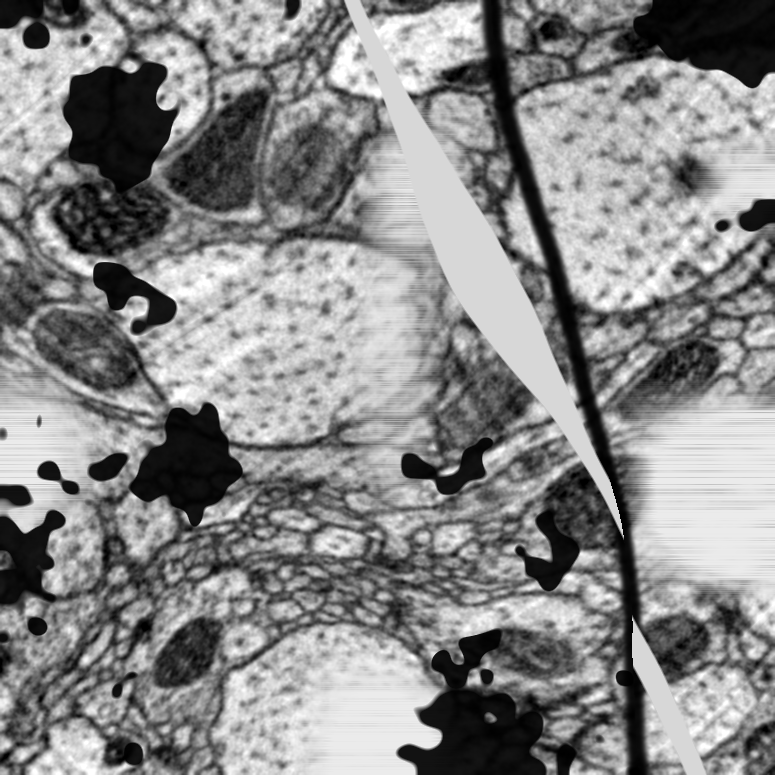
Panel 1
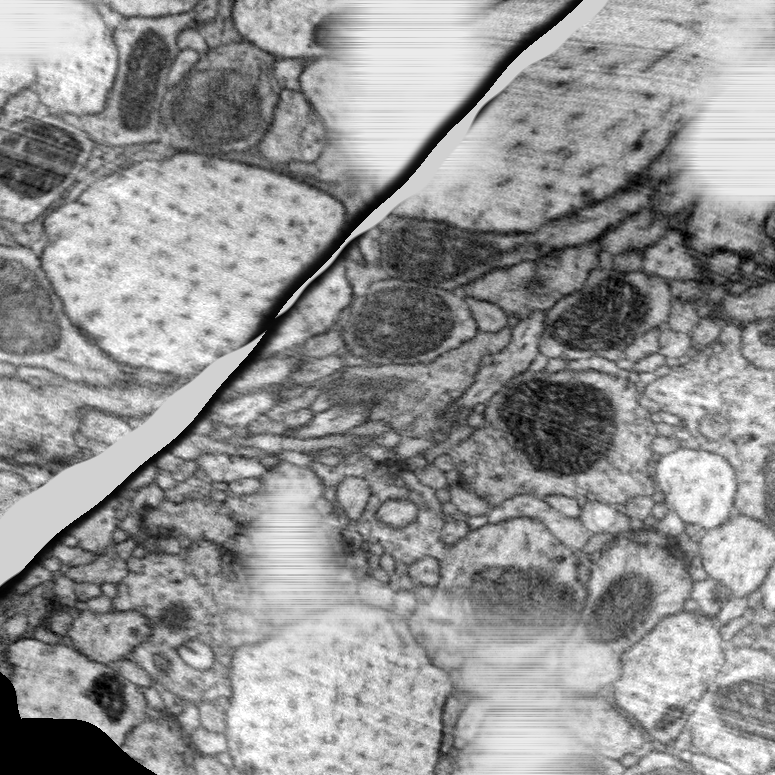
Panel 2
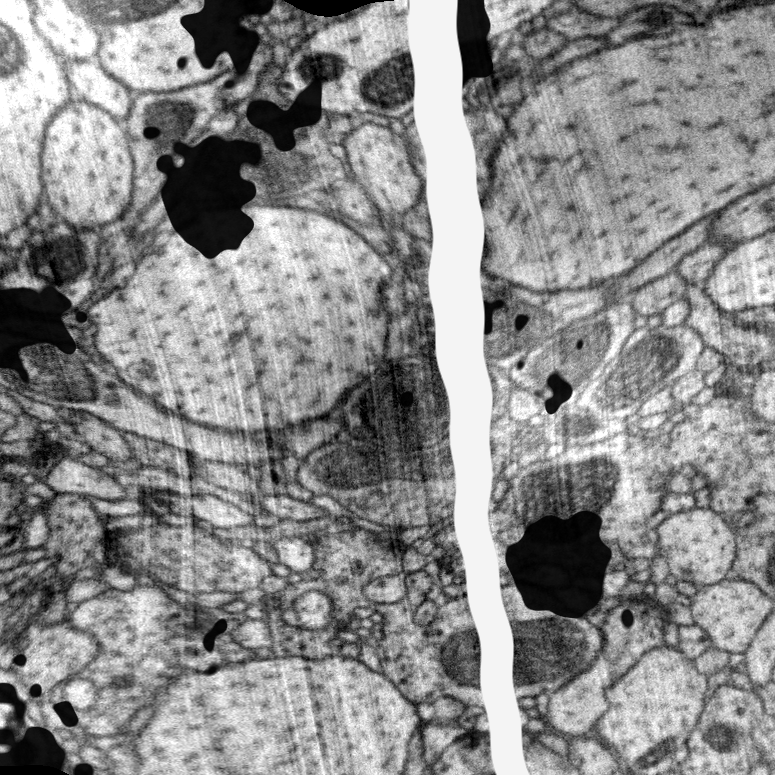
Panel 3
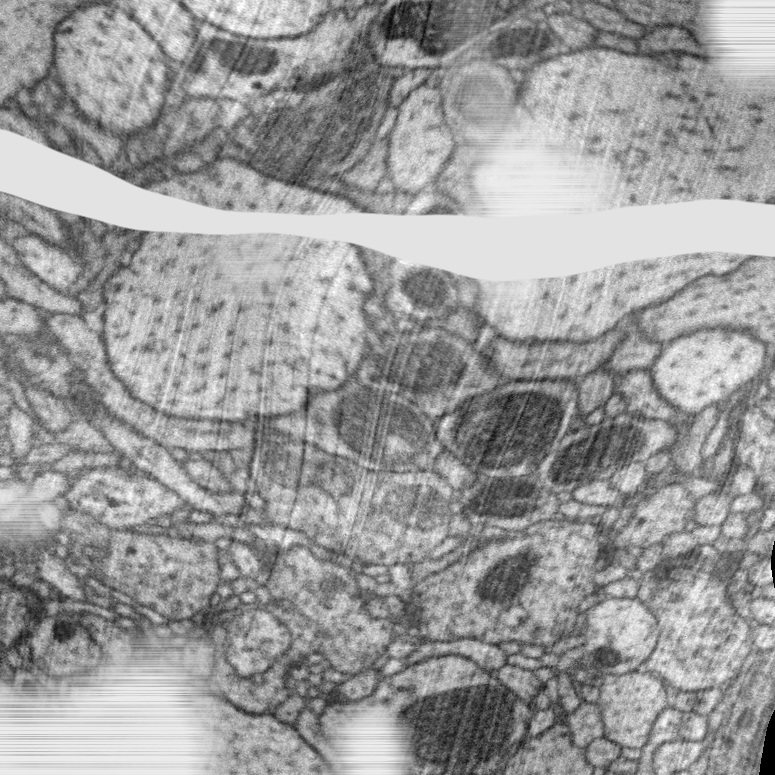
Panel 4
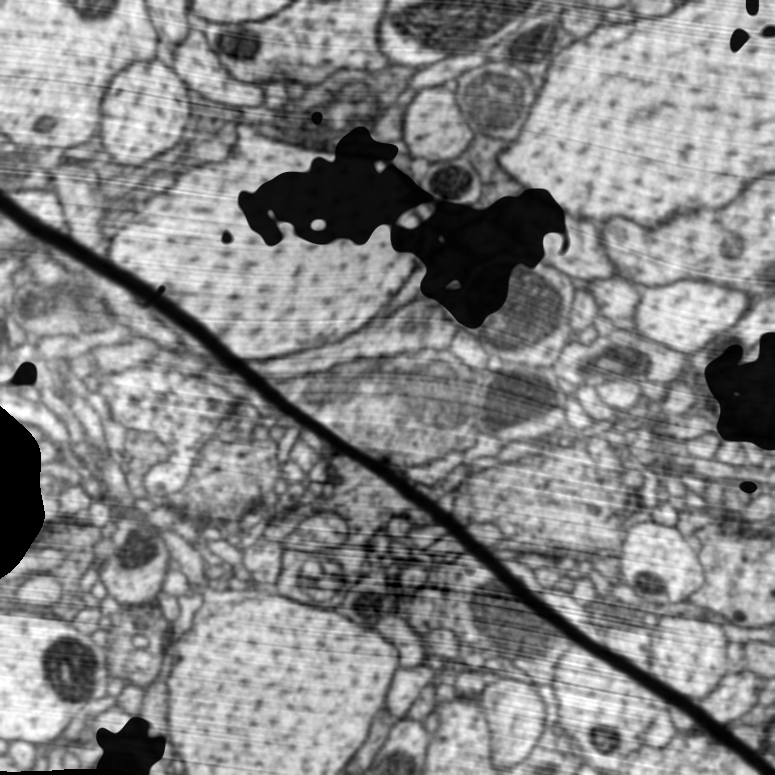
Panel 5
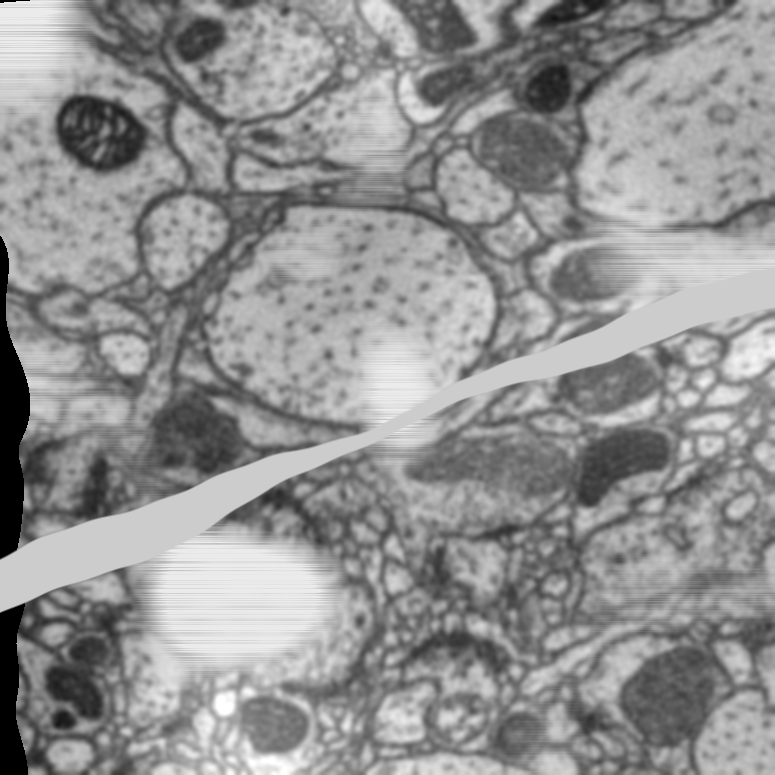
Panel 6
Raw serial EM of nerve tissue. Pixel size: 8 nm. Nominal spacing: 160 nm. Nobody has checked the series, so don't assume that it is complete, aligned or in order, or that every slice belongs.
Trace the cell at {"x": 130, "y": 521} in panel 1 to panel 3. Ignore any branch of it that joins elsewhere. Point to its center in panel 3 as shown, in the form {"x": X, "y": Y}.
{"x": 75, "y": 531}

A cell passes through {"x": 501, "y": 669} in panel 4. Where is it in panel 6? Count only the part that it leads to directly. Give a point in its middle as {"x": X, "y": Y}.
{"x": 738, "y": 661}

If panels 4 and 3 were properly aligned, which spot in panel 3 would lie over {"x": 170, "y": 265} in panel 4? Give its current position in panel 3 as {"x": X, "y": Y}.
{"x": 185, "y": 280}

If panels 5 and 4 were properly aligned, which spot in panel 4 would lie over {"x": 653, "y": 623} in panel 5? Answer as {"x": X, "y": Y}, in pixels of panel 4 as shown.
{"x": 606, "y": 696}

